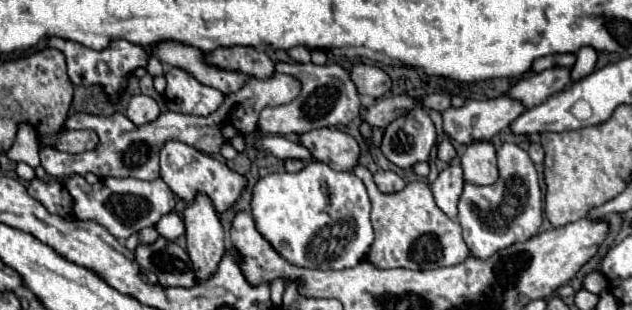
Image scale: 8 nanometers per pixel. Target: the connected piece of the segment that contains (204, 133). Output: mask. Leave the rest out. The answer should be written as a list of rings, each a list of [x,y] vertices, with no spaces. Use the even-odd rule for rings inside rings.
[[[275,72],[269,80],[251,78],[239,92],[229,94],[223,102],[223,106],[209,114],[209,116],[187,116],[179,112],[163,112],[155,122],[145,126],[135,126],[125,114],[111,114],[111,116],[91,116],[91,114],[71,114],[67,118],[67,128],[71,130],[93,130],[99,136],[97,150],[81,152],[81,154],[65,154],[57,152],[51,146],[41,148],[41,166],[47,170],[47,174],[63,180],[65,176],[85,176],[87,172],[93,172],[101,178],[115,176],[115,178],[137,178],[137,180],[155,180],[159,178],[159,150],[169,140],[181,140],[201,152],[207,154],[219,154],[221,144],[229,142],[233,136],[241,134],[247,136],[255,132],[259,112],[267,106],[281,106],[291,102],[301,90],[299,80],[287,74]]]

